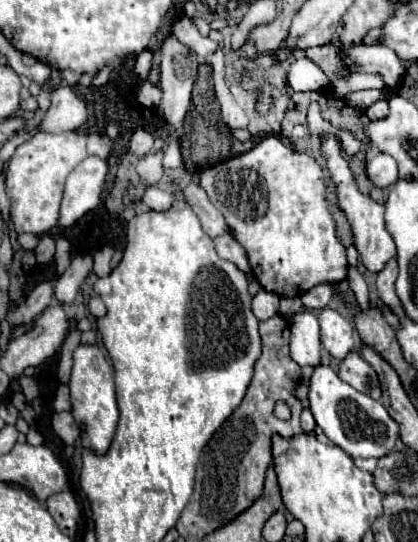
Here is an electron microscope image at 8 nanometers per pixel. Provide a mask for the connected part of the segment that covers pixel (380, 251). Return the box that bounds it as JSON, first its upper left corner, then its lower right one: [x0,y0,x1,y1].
[321,137,395,273]

